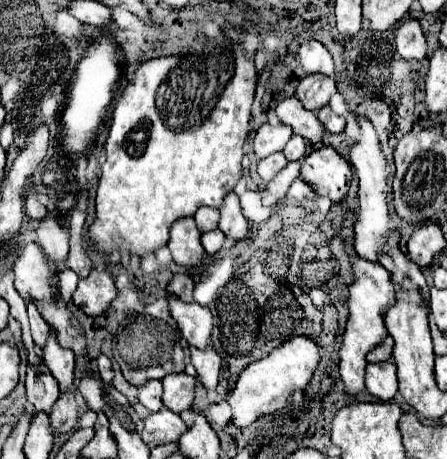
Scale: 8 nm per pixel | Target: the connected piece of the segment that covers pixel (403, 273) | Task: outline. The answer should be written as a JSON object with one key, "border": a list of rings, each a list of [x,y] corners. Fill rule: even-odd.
{"border":[[[389,230],[389,234],[387,234],[387,252],[381,256],[381,258],[383,258],[381,264],[389,270],[391,280],[393,280],[393,284],[395,284],[395,290],[401,290],[403,280],[409,278],[409,280],[417,286],[417,290],[421,290],[423,300],[427,302],[427,300],[429,300],[429,298],[427,298],[429,288],[427,288],[425,276],[421,274],[419,266],[415,266],[415,264],[399,250],[399,238],[401,238],[399,232]],[[419,286],[421,286],[421,288],[419,288]]]}

